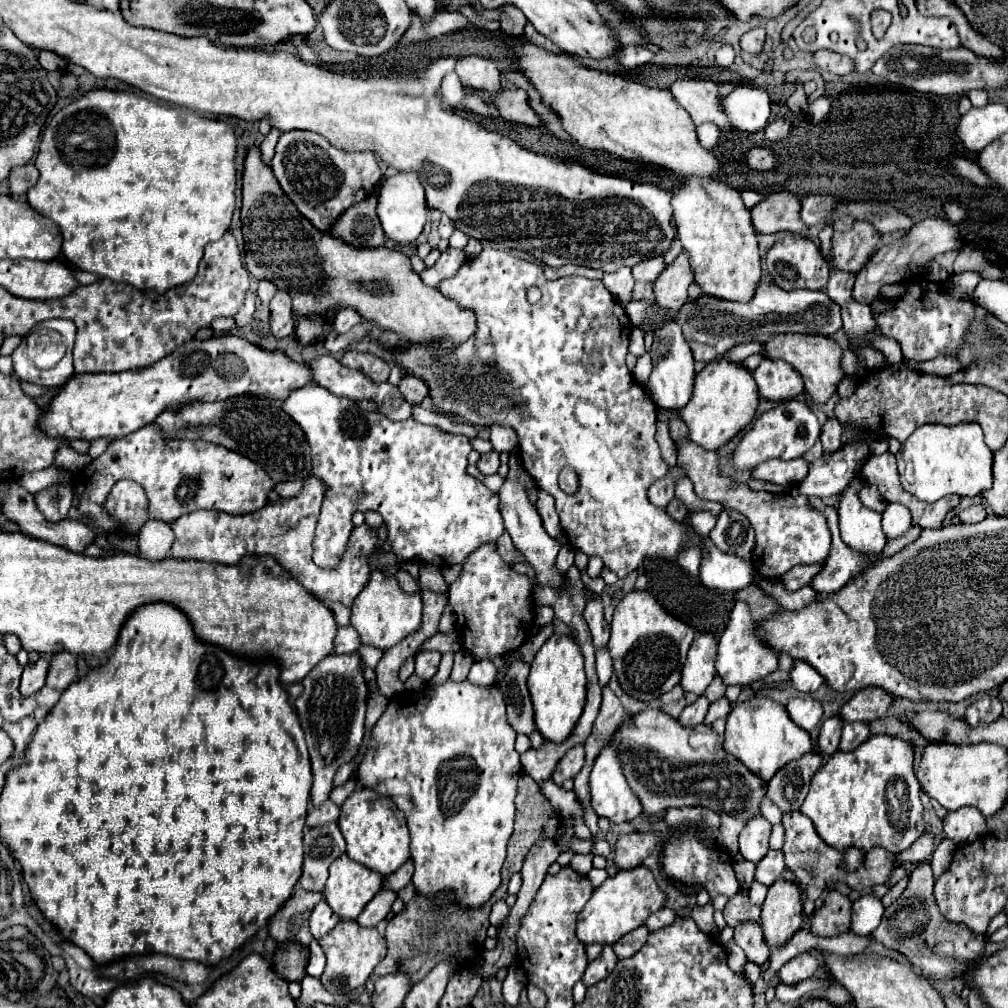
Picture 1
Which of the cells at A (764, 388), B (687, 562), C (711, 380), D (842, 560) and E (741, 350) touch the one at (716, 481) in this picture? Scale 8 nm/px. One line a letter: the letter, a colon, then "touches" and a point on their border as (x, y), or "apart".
A: apart
B: apart
C: touches (688, 433)
D: touches (830, 534)
E: apart

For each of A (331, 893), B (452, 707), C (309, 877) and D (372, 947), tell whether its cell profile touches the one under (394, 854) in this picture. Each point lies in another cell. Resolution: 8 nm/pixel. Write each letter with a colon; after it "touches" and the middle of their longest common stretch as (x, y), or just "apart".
A: touches (363, 864)
B: touches (397, 807)
C: touches (343, 836)
D: apart

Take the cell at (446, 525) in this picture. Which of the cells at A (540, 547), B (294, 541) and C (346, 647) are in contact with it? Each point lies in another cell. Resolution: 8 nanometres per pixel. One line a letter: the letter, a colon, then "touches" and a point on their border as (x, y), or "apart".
A: touches (499, 511)
B: touches (316, 527)
C: apart

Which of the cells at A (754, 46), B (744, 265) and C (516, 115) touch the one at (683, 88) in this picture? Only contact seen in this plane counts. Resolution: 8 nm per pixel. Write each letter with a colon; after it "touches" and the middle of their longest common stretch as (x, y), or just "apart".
A: apart
B: touches (683, 109)
C: apart

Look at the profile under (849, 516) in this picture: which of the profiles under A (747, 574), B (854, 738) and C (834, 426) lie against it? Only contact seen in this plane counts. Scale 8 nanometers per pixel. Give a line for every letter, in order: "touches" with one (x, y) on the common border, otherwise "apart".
A: apart
B: apart
C: apart

